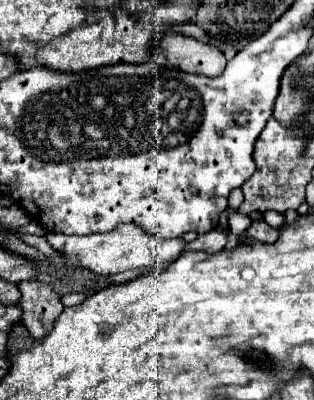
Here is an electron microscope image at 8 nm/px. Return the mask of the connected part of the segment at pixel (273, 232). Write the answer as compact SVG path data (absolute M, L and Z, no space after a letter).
M263 219L261 221L253 221L251 227L245 231L245 235L253 235L255 239L265 241L265 243L277 241L277 229L273 229L271 225L267 225Z

